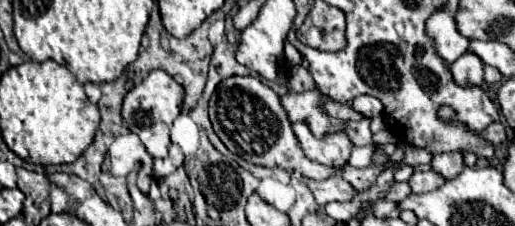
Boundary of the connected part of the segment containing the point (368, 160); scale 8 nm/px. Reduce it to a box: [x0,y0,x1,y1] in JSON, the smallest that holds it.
[350,144,378,168]

